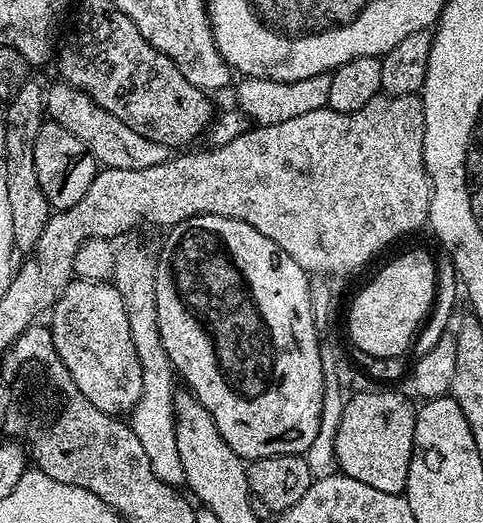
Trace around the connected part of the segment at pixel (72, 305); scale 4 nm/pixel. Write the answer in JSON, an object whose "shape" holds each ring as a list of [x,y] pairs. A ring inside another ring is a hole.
{"shape":[[[73,280],[59,293],[50,318],[55,351],[69,368],[73,384],[81,388],[81,396],[106,414],[130,415],[141,396],[141,360],[137,360],[137,348],[133,348],[121,292],[111,282]]]}

